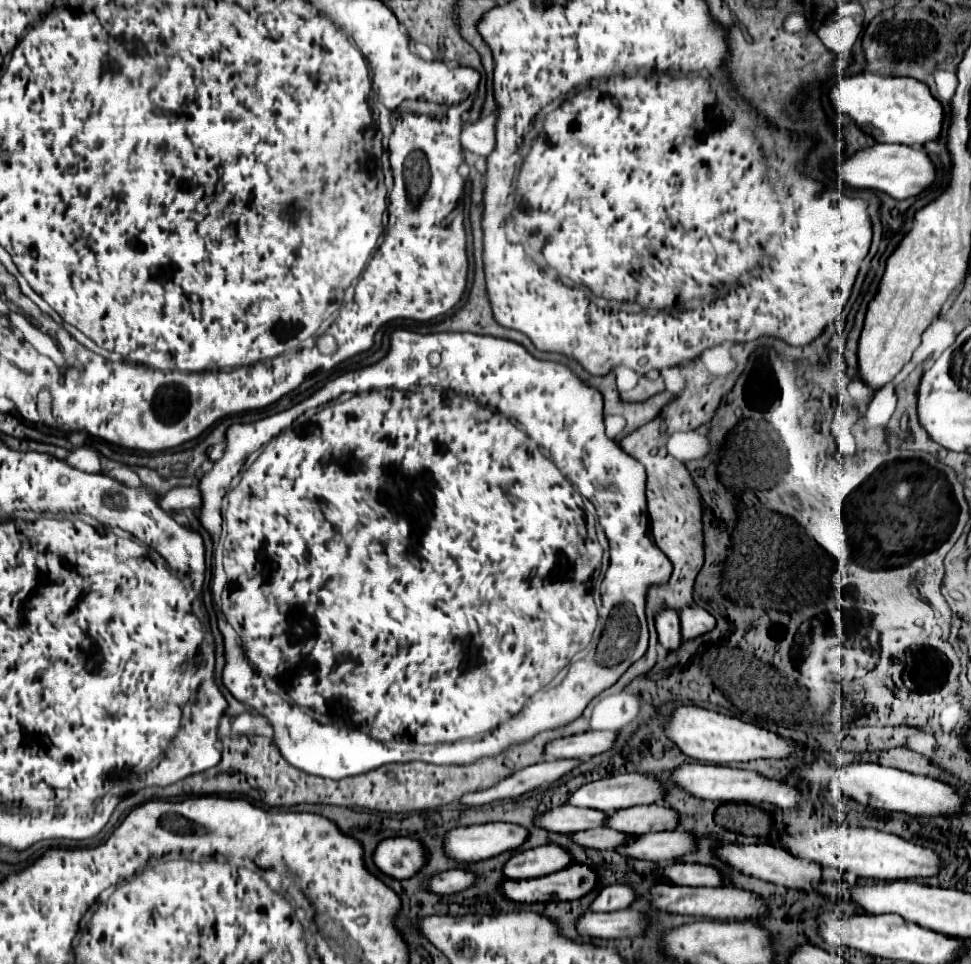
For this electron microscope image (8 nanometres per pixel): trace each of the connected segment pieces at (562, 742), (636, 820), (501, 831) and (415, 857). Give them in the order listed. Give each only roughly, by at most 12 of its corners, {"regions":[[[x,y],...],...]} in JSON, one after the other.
{"regions":[[[586,731],[548,743],[546,761],[590,759],[614,747],[618,731]],[[658,803],[616,811],[606,827],[634,835],[672,831],[678,811]],[[514,823],[452,829],[450,857],[466,863],[518,849],[528,829]],[[412,837],[384,839],[378,869],[394,879],[414,877],[428,851]]]}

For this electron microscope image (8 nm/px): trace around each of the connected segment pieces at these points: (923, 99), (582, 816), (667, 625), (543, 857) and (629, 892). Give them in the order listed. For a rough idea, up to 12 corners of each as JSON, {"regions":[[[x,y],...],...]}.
{"regions":[[[864,71],[832,99],[878,143],[924,145],[944,109],[922,81]],[[572,805],[550,809],[536,825],[556,833],[604,827],[604,813]],[[674,611],[656,615],[656,631],[666,651],[682,643],[680,619]],[[556,843],[514,855],[504,875],[518,881],[556,873],[572,855]],[[626,883],[604,887],[592,911],[620,911],[636,901]]]}

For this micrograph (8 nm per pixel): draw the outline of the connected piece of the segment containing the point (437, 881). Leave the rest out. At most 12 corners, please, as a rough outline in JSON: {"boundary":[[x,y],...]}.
{"boundary":[[464,869],[436,875],[428,889],[438,895],[464,891],[478,875]]}

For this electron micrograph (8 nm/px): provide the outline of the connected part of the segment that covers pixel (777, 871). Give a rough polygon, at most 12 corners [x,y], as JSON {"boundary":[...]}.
{"boundary":[[768,843],[726,845],[718,857],[746,875],[804,889],[824,867]]}

